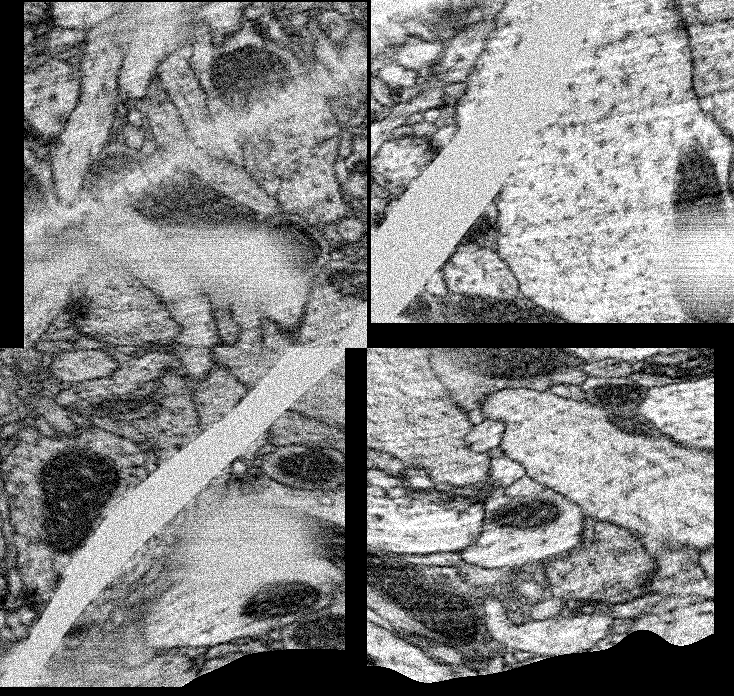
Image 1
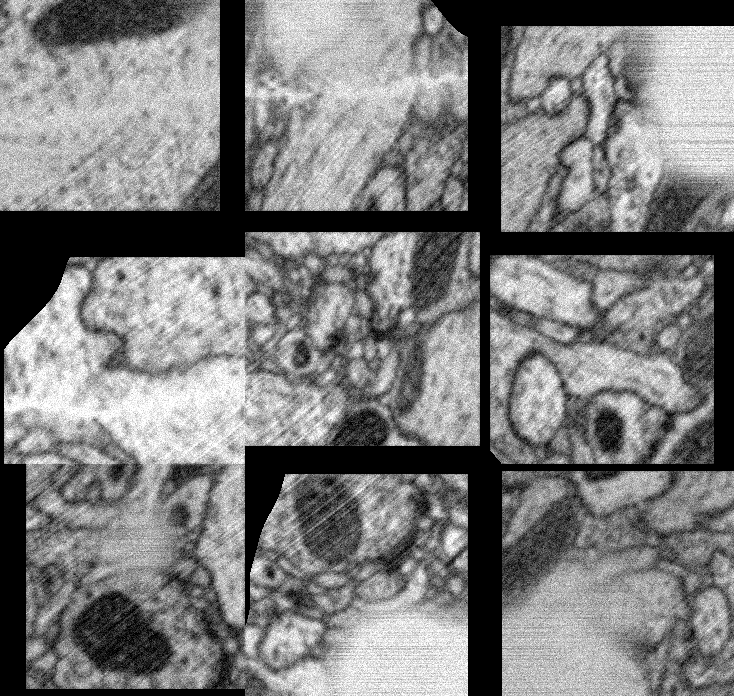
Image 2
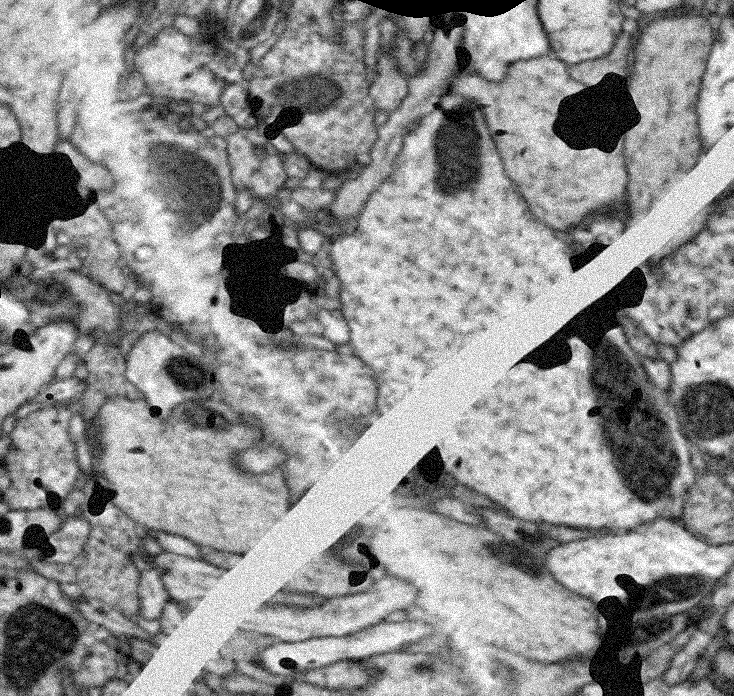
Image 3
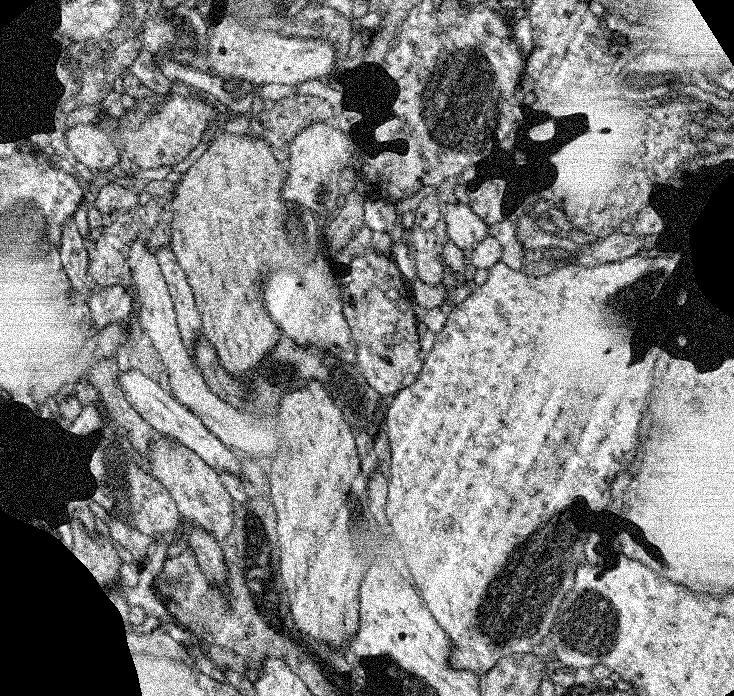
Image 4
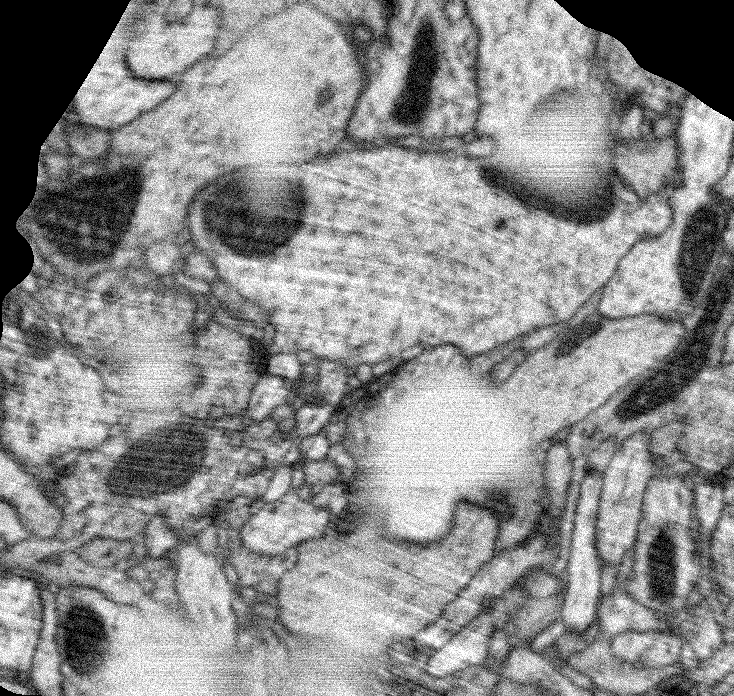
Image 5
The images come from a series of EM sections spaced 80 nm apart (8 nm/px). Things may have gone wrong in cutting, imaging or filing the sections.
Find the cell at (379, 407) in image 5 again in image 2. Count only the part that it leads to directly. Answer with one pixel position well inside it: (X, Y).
(389, 281)

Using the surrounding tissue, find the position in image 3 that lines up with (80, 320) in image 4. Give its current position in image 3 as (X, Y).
(144, 642)

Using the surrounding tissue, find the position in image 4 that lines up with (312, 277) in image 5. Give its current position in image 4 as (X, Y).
(547, 326)

